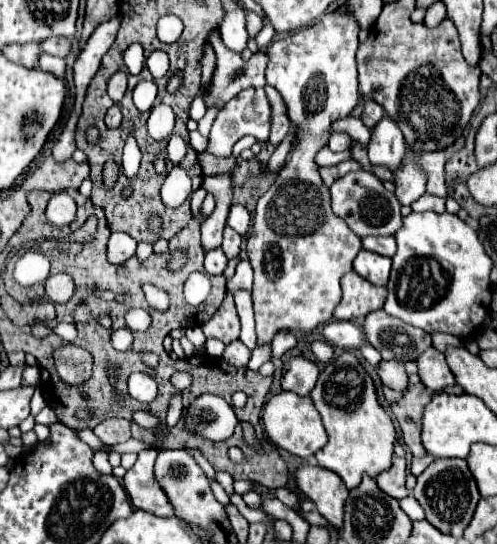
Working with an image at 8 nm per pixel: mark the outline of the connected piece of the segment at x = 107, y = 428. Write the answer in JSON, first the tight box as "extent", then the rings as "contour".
{"extent":[93,418,131,444],"contour":[[[107,418],[101,424],[93,428],[93,432],[105,442],[105,444],[119,444],[127,442],[131,438],[131,422],[123,418]]]}

